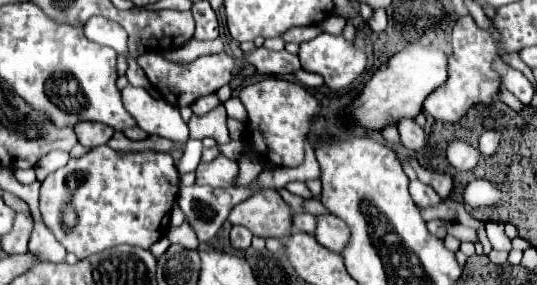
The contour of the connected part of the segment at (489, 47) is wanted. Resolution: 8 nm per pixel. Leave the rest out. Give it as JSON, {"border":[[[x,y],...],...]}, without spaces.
{"border":[[[462,16],[452,32],[452,48],[454,54],[448,60],[448,80],[436,88],[424,102],[424,112],[432,116],[436,122],[456,124],[460,118],[478,102],[494,100],[500,88],[500,76],[492,70],[492,58],[498,54],[496,42],[484,30],[480,30],[472,16]]]}

